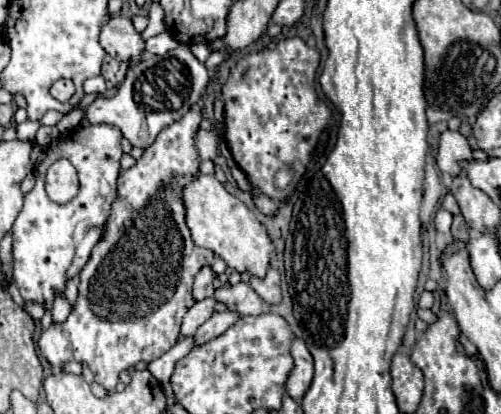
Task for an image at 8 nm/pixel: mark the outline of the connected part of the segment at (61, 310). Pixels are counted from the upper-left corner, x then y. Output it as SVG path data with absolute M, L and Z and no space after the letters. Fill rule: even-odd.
M59 294L56 295L51 311L53 322L64 322L67 319L70 311L71 305L69 304L66 297Z

